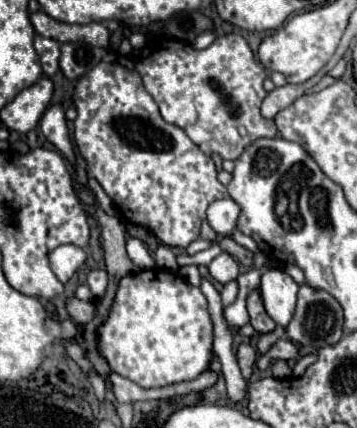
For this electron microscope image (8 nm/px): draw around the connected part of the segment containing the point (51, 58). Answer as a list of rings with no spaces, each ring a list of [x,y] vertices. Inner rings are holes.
[[[35,35],[35,51],[41,59],[43,73],[51,77],[59,69],[59,43],[55,39]]]

